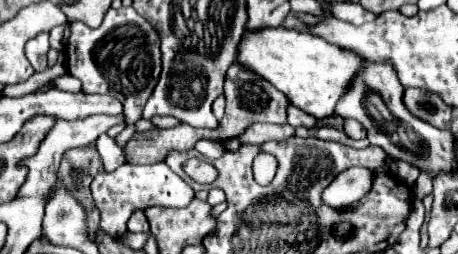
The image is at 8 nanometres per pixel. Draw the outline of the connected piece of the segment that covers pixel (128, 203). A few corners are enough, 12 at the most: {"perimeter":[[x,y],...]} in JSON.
{"perimeter":[[166,163],[122,165],[92,181],[102,231],[134,209],[183,208],[194,189]]}

